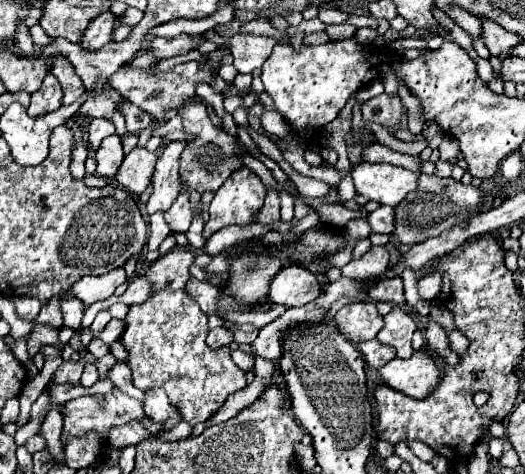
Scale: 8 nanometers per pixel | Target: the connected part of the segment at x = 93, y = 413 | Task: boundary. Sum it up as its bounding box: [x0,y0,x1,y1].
[53,386,161,444]

